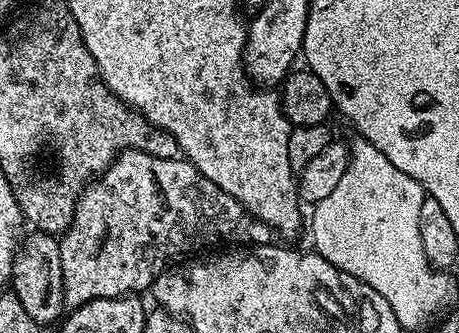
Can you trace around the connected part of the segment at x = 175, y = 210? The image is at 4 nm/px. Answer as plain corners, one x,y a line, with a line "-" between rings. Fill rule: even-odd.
122,151
104,169
102,175
92,179
84,187
83,194
80,195
75,206
69,229
64,231
59,239
61,269
63,270
63,302
68,308
74,309
94,299
131,297
136,293
146,292
151,284
155,282
155,278
168,270
169,264
167,262
174,255
181,254
182,251
199,251
202,247
213,246
214,243
227,243
223,245
267,245
272,242
271,235
273,236
273,228
268,223
262,223
260,219
254,219
236,199
229,197
229,193
225,193
225,189
213,185
213,181
205,178
193,164
187,162
186,158
162,159
161,157
153,157
144,151

